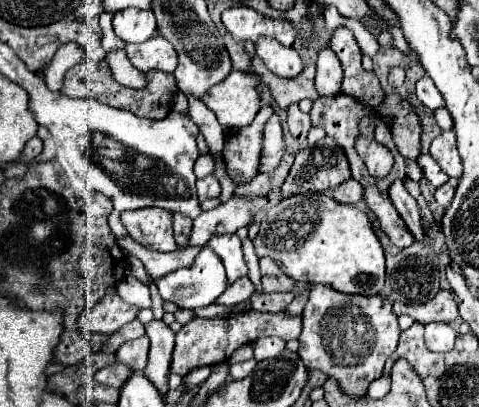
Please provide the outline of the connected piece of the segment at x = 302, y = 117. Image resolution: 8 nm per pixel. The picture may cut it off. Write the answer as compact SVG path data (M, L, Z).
M297 103L289 105L287 113L289 113L289 117L287 117L287 125L289 125L291 135L293 135L299 143L303 143L303 141L307 139L307 131L311 129L309 113L303 113L303 111L299 109L299 105L297 105Z

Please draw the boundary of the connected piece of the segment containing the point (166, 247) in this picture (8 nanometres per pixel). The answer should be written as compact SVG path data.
M145 207L137 211L121 213L121 223L127 227L129 235L151 251L175 251L173 239L173 213L161 211L159 207Z

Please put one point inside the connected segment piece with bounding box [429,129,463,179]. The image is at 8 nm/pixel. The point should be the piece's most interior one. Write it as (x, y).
(444, 148)

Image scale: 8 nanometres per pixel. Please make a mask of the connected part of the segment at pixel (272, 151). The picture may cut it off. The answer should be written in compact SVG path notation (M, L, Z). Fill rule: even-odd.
M275 113L265 123L261 157L259 157L259 173L271 173L281 163L283 155L285 155L285 139L281 129L281 119Z

